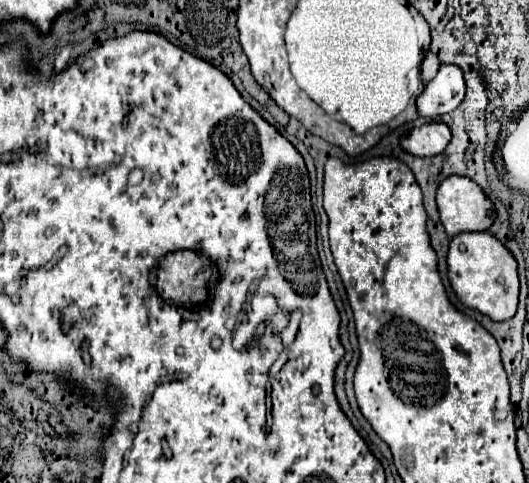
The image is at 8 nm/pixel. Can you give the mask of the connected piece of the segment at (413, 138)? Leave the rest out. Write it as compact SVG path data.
M431 122L419 128L413 128L407 136L401 138L401 148L413 156L437 156L441 154L451 140L447 124Z

